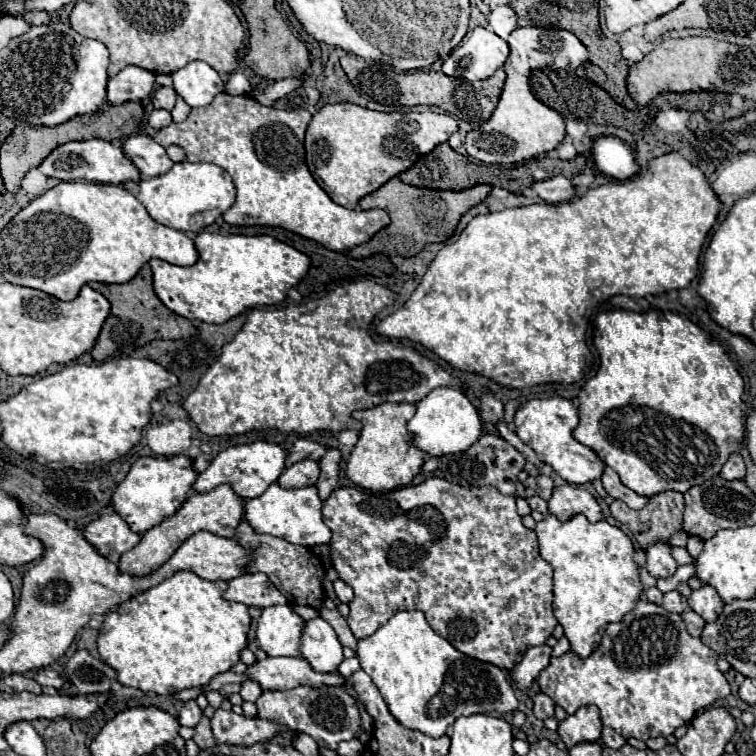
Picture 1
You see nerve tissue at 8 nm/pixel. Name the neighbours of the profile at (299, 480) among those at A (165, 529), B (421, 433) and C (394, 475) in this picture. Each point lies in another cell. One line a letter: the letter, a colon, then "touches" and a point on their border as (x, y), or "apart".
A: apart
B: apart
C: apart

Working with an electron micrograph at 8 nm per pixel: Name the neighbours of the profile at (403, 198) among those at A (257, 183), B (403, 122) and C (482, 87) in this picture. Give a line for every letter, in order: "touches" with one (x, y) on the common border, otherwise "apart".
A: touches (377, 231)
B: touches (374, 190)
C: apart

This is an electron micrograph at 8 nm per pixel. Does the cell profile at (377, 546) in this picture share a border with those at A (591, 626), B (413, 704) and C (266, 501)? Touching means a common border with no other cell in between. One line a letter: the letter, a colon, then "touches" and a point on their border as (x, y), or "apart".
A: touches (552, 574)
B: touches (437, 634)
C: touches (325, 522)

